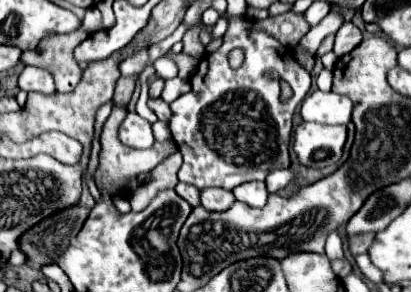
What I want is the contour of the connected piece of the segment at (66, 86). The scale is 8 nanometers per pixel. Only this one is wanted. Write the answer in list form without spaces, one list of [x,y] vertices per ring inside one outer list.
[[[76,30],[72,34],[52,34],[40,42],[38,50],[30,50],[22,54],[24,64],[34,64],[38,68],[44,66],[54,76],[56,90],[66,93],[72,92],[80,82],[82,68],[79,67],[72,50],[86,38],[86,32]]]

